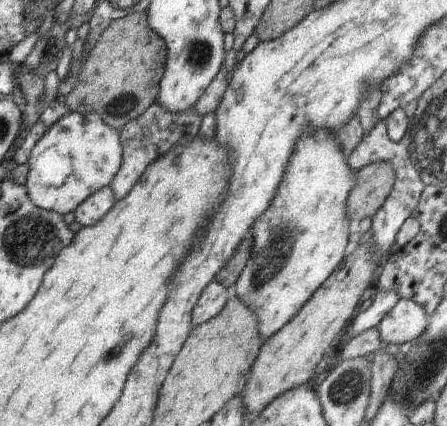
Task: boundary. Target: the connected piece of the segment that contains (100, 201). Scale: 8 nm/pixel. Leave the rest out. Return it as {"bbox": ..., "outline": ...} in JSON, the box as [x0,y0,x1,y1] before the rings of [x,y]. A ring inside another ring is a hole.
{"bbox":[74,187,115,227],"outline":[[[110,187],[100,189],[79,204],[74,211],[75,221],[82,227],[91,227],[102,220],[115,204],[112,189]]]}

